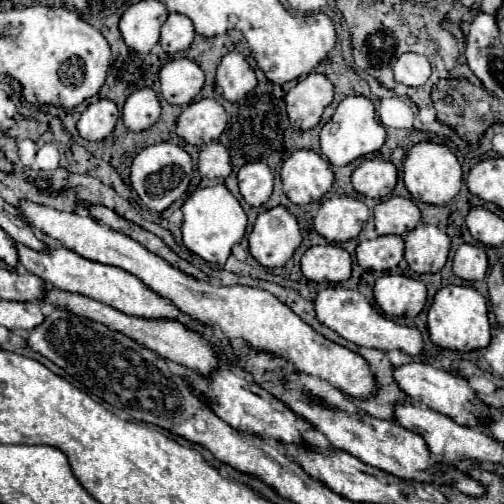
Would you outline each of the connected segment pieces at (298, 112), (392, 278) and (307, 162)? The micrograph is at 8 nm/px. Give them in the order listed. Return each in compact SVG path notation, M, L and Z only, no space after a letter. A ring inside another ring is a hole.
M309 73L307 77L299 79L287 95L287 117L289 123L297 131L313 129L333 101L333 83L323 73Z
M385 273L375 281L375 301L391 317L417 317L427 303L425 283L405 275Z
M313 149L293 151L283 163L281 179L285 195L297 205L319 201L333 187L329 161Z

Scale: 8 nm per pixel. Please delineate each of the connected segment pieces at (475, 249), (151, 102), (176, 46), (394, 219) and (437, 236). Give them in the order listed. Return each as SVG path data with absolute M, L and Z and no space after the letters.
M461 245L453 257L453 273L465 281L483 279L487 267L487 255L481 245Z
M151 87L135 91L123 107L123 123L131 131L143 131L151 127L161 115L161 105L157 93Z
M171 13L161 27L159 43L165 53L173 55L173 53L185 51L193 43L193 37L195 37L195 27L191 19L187 15Z
M389 195L373 211L379 235L403 235L421 221L421 211L409 197Z
M419 223L405 237L405 259L415 273L437 273L443 269L451 249L451 239L435 225Z

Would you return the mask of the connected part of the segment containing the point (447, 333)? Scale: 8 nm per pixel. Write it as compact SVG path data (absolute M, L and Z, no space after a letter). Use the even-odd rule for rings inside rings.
M445 285L437 291L429 313L427 313L427 327L431 341L457 351L471 351L479 347L487 347L491 341L491 325L489 325L489 311L485 297L471 285Z

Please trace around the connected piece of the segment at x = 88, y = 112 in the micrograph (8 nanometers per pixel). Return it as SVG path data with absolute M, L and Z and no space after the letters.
M97 99L83 111L77 129L83 139L99 141L113 131L117 119L119 119L117 105L111 99Z

